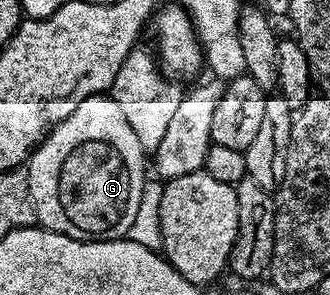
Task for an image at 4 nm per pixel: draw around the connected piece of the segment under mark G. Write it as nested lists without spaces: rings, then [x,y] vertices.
[[[109,94],[88,96],[83,102],[79,102],[79,106],[75,106],[75,110],[67,119],[53,125],[52,132],[33,149],[27,161],[29,189],[31,190],[33,205],[37,211],[37,224],[51,232],[58,232],[76,240],[119,240],[127,237],[128,231],[131,230],[131,224],[135,219],[135,214],[139,211],[140,195],[143,194],[143,186],[147,179],[145,159],[147,159],[147,153],[141,147],[139,138],[135,138],[135,130],[131,130],[123,110],[119,110],[119,102],[115,102],[112,95]]]

